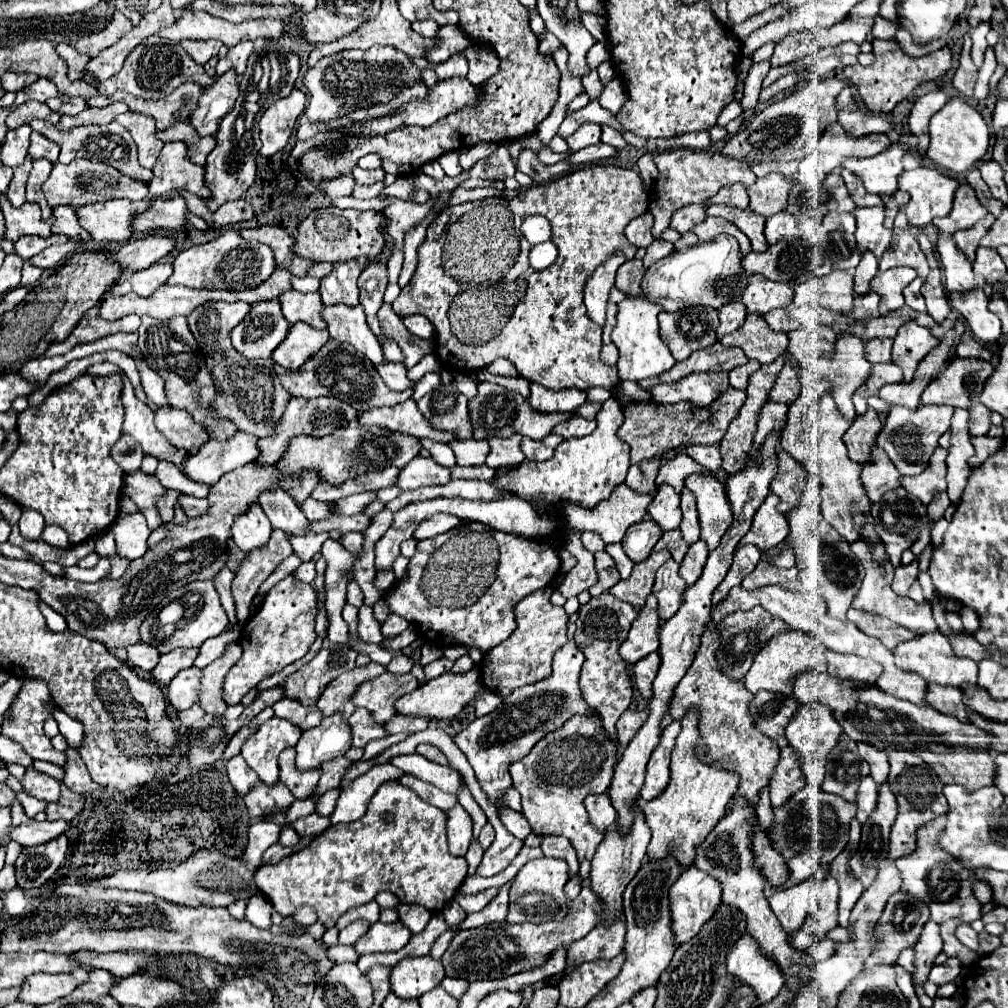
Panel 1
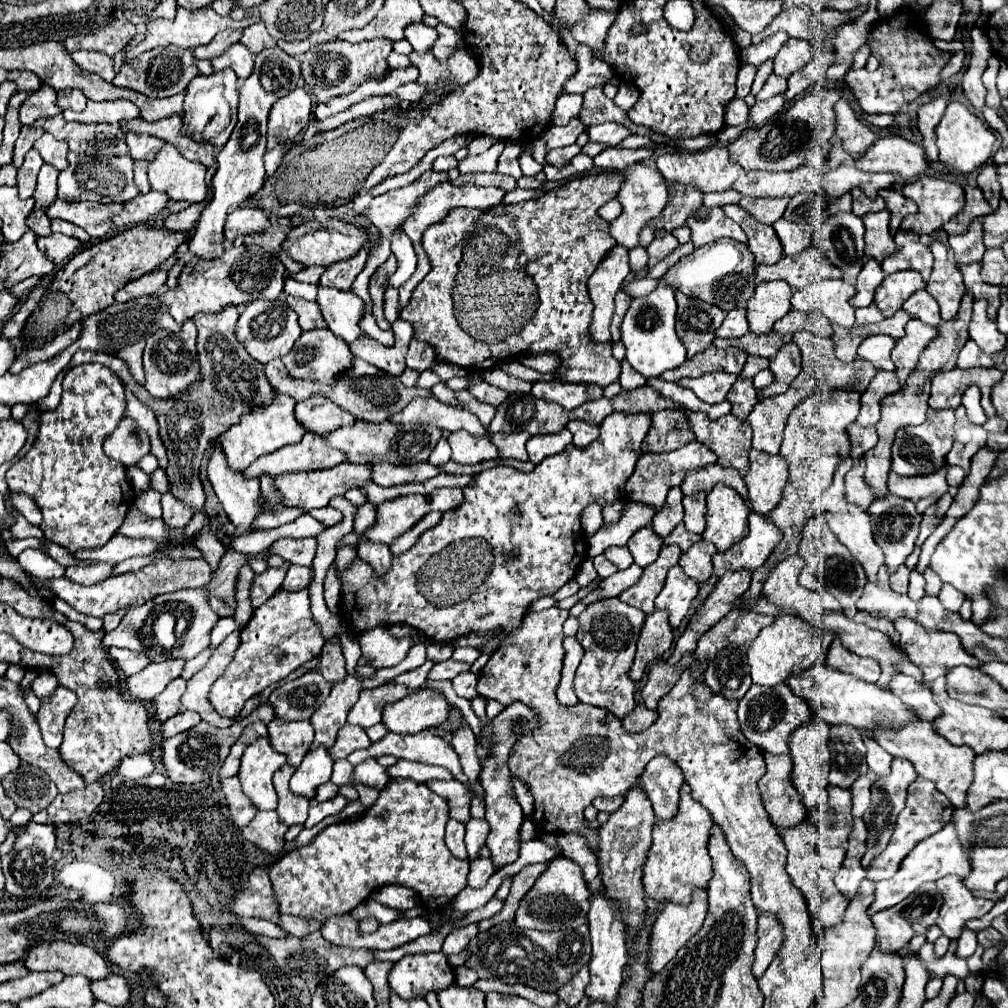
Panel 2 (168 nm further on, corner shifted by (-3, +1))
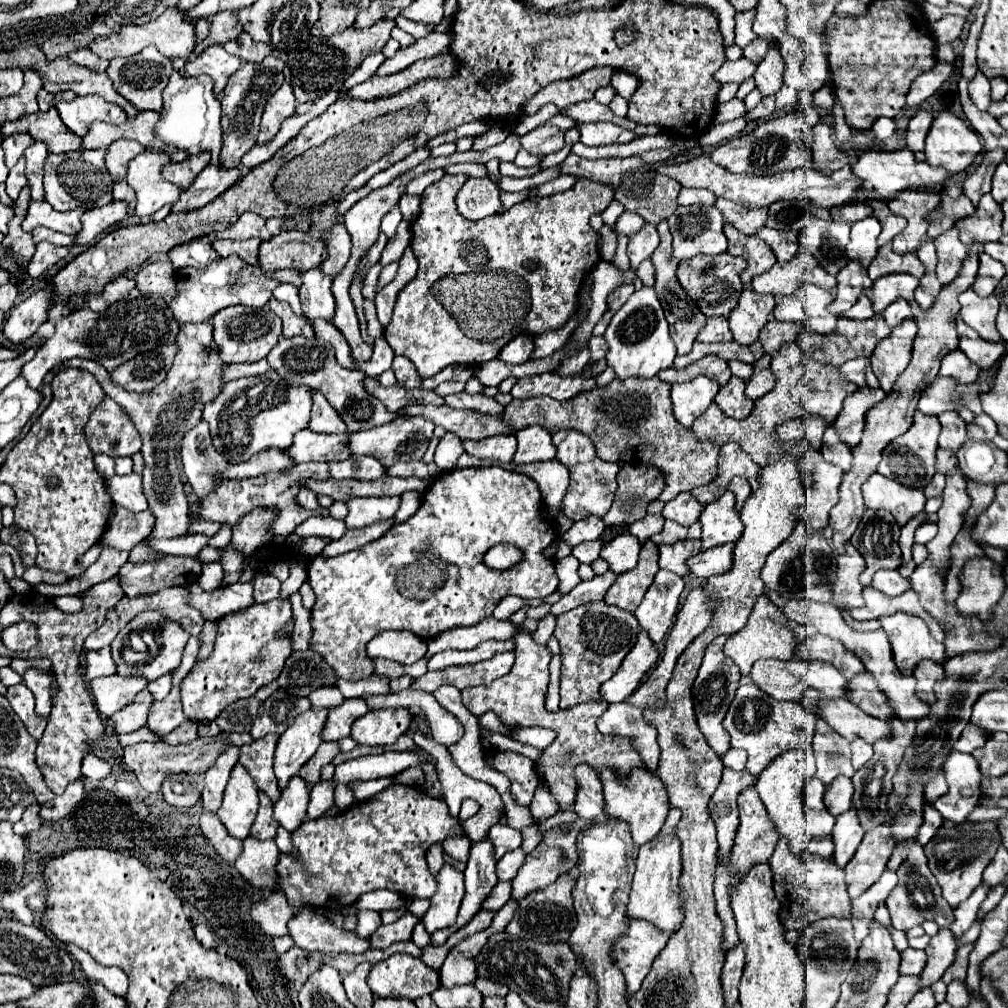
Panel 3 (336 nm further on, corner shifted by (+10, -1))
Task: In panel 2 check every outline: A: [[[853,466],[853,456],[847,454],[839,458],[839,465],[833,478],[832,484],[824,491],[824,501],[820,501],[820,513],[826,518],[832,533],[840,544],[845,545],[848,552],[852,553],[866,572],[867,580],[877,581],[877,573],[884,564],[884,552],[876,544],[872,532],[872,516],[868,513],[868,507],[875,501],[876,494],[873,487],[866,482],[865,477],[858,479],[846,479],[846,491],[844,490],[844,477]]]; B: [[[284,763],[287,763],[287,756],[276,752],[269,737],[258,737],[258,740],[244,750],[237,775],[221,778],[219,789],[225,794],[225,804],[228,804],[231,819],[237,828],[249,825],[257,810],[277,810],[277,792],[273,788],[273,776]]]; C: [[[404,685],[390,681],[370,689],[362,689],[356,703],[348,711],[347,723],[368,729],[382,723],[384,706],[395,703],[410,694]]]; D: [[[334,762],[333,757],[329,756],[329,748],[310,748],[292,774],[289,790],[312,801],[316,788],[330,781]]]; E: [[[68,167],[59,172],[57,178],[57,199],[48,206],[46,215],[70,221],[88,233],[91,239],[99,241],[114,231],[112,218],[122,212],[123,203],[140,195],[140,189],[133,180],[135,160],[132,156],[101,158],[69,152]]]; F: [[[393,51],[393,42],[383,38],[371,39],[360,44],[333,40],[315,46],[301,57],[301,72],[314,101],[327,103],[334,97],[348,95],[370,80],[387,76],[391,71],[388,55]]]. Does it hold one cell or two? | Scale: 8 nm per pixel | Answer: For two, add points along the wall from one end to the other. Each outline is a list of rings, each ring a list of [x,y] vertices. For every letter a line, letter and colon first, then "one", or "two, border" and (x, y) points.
A: two, border (846, 491), (845, 494), (848, 500), (866, 510)
B: two, border (237, 773), (240, 788), (257, 809)
C: one
D: one
E: two, border (57, 199), (120, 202), (122, 204)
F: one

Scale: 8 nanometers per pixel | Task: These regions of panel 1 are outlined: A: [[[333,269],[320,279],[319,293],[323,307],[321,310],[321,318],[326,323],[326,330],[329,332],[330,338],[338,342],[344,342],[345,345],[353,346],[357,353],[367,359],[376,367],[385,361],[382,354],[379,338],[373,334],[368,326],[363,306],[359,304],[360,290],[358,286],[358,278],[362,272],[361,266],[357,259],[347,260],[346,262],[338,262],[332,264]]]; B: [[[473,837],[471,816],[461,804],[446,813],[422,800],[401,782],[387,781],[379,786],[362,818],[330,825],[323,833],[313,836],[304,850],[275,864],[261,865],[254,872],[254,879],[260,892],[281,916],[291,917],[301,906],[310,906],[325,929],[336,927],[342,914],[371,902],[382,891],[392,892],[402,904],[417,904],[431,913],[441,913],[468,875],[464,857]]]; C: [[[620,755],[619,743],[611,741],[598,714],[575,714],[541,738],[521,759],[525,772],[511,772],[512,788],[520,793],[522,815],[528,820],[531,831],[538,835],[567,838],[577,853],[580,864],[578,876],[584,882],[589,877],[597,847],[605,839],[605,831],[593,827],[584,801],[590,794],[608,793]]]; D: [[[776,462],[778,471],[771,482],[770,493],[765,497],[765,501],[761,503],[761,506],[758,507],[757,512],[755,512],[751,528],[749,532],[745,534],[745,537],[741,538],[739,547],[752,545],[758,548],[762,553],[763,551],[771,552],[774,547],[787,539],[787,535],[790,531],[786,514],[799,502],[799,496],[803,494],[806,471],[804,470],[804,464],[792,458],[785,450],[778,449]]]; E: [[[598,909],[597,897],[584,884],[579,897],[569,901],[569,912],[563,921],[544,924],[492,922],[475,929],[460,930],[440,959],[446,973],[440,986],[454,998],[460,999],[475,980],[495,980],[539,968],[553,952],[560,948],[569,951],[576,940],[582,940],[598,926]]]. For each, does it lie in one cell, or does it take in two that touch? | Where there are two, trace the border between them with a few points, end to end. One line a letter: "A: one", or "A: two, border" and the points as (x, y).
A: two, border (358, 304), (347, 305), (343, 302), (333, 302), (330, 305), (324, 305)
B: two, border (446, 813), (445, 834), (448, 851), (463, 857)
C: one
D: two, border (770, 493), (772, 492), (777, 496), (778, 503), (776, 508), (785, 515)
E: two, border (446, 977), (464, 977), (469, 983)

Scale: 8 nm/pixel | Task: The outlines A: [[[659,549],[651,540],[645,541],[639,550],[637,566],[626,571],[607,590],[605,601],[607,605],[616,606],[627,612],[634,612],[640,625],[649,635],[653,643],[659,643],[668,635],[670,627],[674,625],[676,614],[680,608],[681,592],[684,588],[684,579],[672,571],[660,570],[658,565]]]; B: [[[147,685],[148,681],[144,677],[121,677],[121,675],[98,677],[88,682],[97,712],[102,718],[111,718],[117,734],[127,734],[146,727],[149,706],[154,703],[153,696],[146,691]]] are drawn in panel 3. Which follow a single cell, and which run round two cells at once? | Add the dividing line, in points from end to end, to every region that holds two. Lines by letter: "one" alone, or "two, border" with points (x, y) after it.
A: two, border (660, 570), (654, 575), (634, 612)
B: two, border (145, 689), (143, 688), (131, 702), (117, 710), (110, 717)

